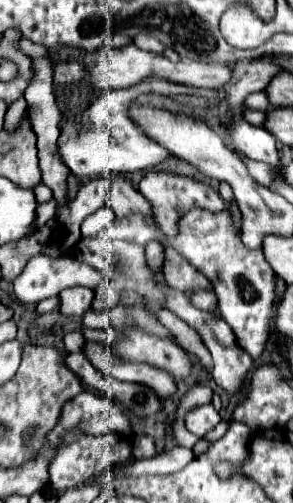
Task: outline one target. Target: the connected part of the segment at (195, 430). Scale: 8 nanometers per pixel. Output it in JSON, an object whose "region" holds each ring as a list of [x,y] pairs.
{"region":[[[212,404],[193,407],[185,413],[185,427],[197,437],[205,437],[219,421],[221,417]]]}

